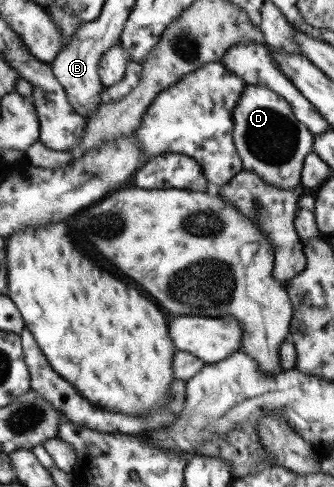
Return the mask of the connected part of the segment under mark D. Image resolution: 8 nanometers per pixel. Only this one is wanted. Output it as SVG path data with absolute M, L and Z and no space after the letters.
M247 85L238 104L236 104L236 108L232 110L232 117L234 117L234 144L236 152L242 159L243 170L260 175L264 183L280 187L280 189L300 190L302 188L301 172L304 159L312 151L314 135L306 128L306 125L302 125L295 117L289 102L266 86Z

